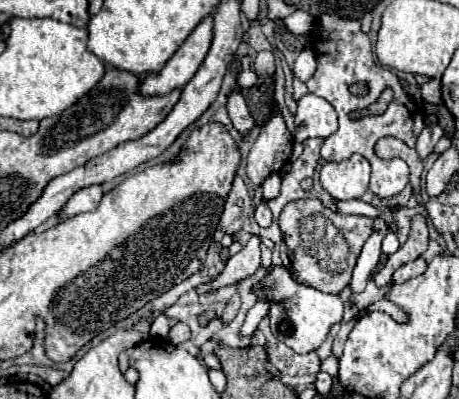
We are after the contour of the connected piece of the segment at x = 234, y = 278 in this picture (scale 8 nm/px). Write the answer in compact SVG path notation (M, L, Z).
M252 235L252 239L246 243L246 247L238 255L230 257L224 271L210 285L200 285L198 291L208 293L208 291L214 291L214 289L220 289L226 285L234 285L234 283L254 275L258 271L258 267L260 267L260 239L256 235Z

